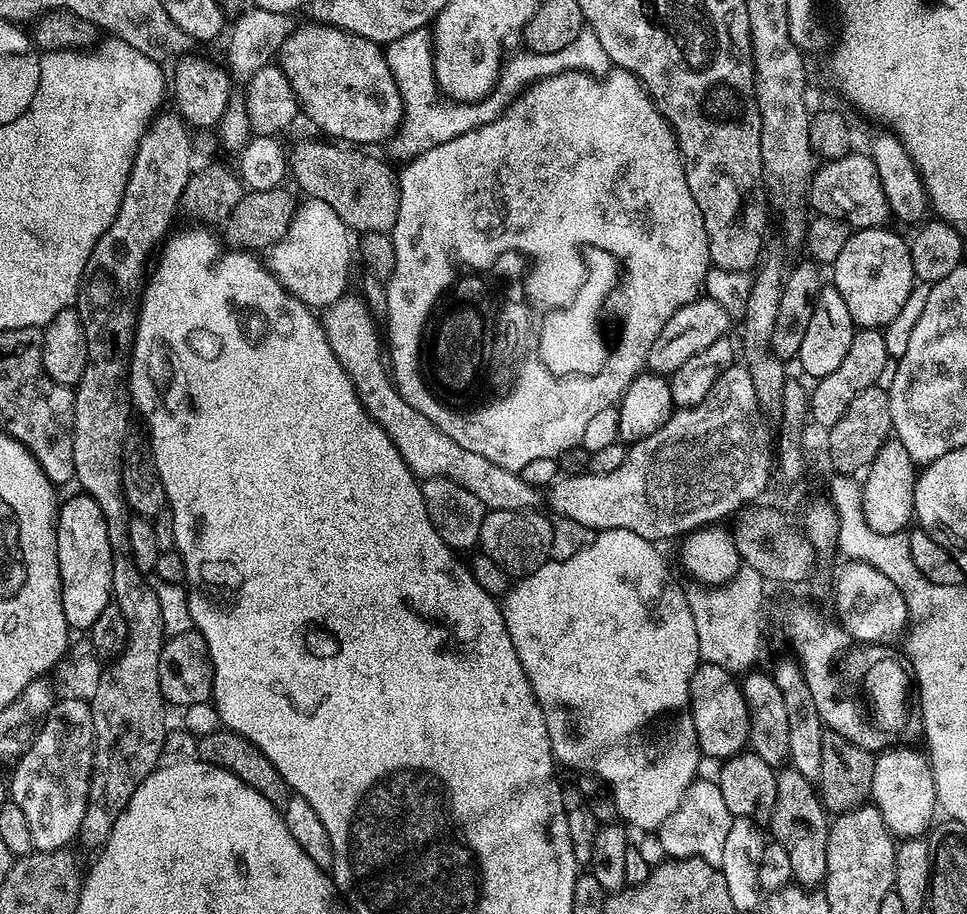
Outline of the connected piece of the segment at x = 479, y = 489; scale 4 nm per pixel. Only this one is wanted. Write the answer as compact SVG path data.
M345 294L324 308L322 325L330 350L334 350L334 358L338 358L342 370L346 370L354 390L360 396L362 406L370 414L370 418L378 422L382 430L386 430L398 454L402 454L406 466L421 481L450 478L450 482L458 482L458 486L470 490L470 494L474 494L474 498L478 498L485 509L493 512L528 510L535 505L532 503L538 496L537 489L532 488L517 473L490 462L490 458L482 458L482 454L474 454L474 450L458 446L458 442L454 442L450 434L434 426L434 422L430 422L426 414L414 410L414 406L410 406L410 402L402 398L382 355L382 336L381 333L380 336L376 333L377 321L372 318L359 295Z

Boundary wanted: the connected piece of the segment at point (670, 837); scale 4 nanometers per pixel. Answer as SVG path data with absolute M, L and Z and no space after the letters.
M697 778L686 790L678 810L666 818L658 829L660 848L668 858L702 858L717 866L722 862L722 850L726 847L726 834L730 834L730 826L734 817L722 799L722 790L715 779Z

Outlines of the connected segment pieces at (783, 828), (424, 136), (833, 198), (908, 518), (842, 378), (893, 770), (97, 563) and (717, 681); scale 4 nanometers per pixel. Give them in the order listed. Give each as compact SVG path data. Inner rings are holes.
M784 766L776 773L776 801L770 813L771 820L771 839L782 844L790 854L795 879L804 886L819 885L826 874L830 816L813 781L806 779L796 767Z
M591 30L578 34L578 38L570 46L558 50L554 54L534 54L527 50L520 53L512 61L505 63L500 70L500 78L492 93L483 100L475 102L444 102L432 77L432 49L427 31L411 32L387 44L383 49L384 57L392 78L400 91L400 102L404 107L400 117L400 125L387 141L388 152L399 162L415 160L417 156L426 154L426 150L434 150L434 146L442 146L442 142L450 142L450 138L458 138L478 126L486 126L494 122L512 105L516 97L538 80L546 76L556 76L559 72L581 70L589 74L604 74L609 71L610 61L606 50L602 50L602 42Z
M853 150L847 156L821 163L812 173L807 203L813 213L843 220L852 230L885 227L892 216L882 178L878 178L878 166L867 151Z
M895 438L887 440L862 480L862 510L870 530L878 530L878 534L894 534L905 531L909 527L907 524L913 523L917 475L918 465L910 458L906 446Z
M857 328L846 359L831 374L826 374L811 385L808 398L808 415L811 423L816 423L821 430L832 428L834 422L838 422L838 418L842 418L842 414L850 410L850 402L854 402L854 398L858 398L862 390L877 387L881 383L880 375L884 371L887 373L889 368L890 357L886 350L883 331L878 328Z
M892 746L876 756L874 766L874 786L870 797L871 803L882 814L886 826L896 838L920 838L933 827L932 815L937 815L936 787L929 757L923 751L915 752L912 746Z
M77 494L59 505L56 541L62 582L62 614L66 614L69 629L90 630L98 614L102 614L102 610L113 603L110 534L106 530L106 518L102 518L102 510L98 510L98 502L94 502L94 498Z
M701 663L692 675L688 705L692 707L698 746L705 757L713 756L716 762L723 762L749 747L752 727L748 707L741 681L733 673L714 664Z

